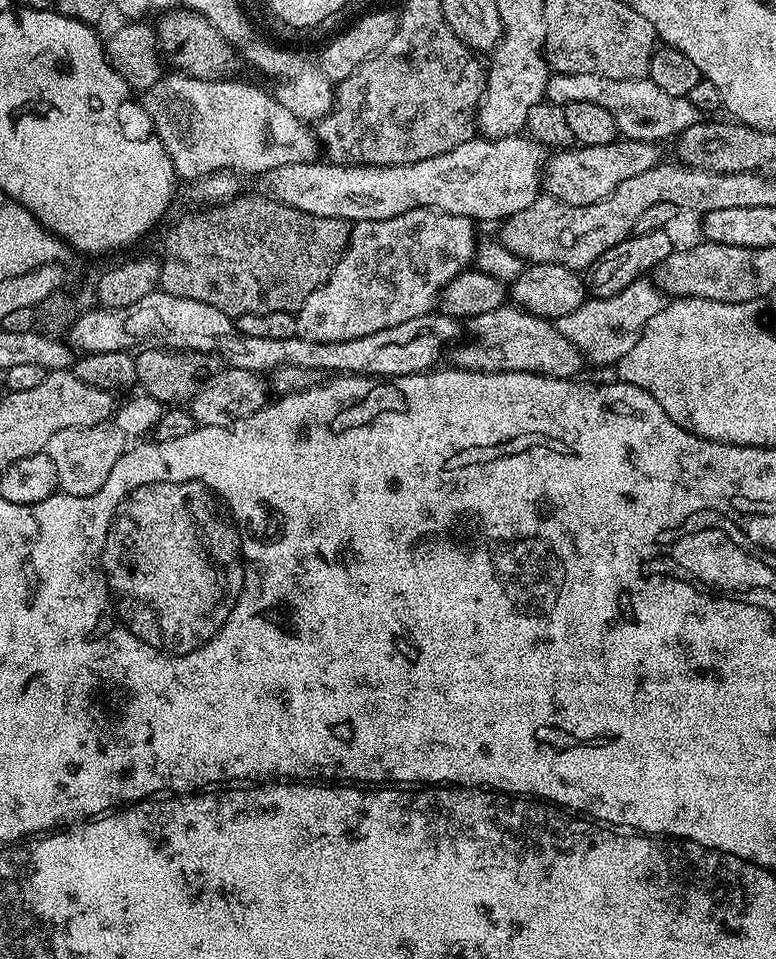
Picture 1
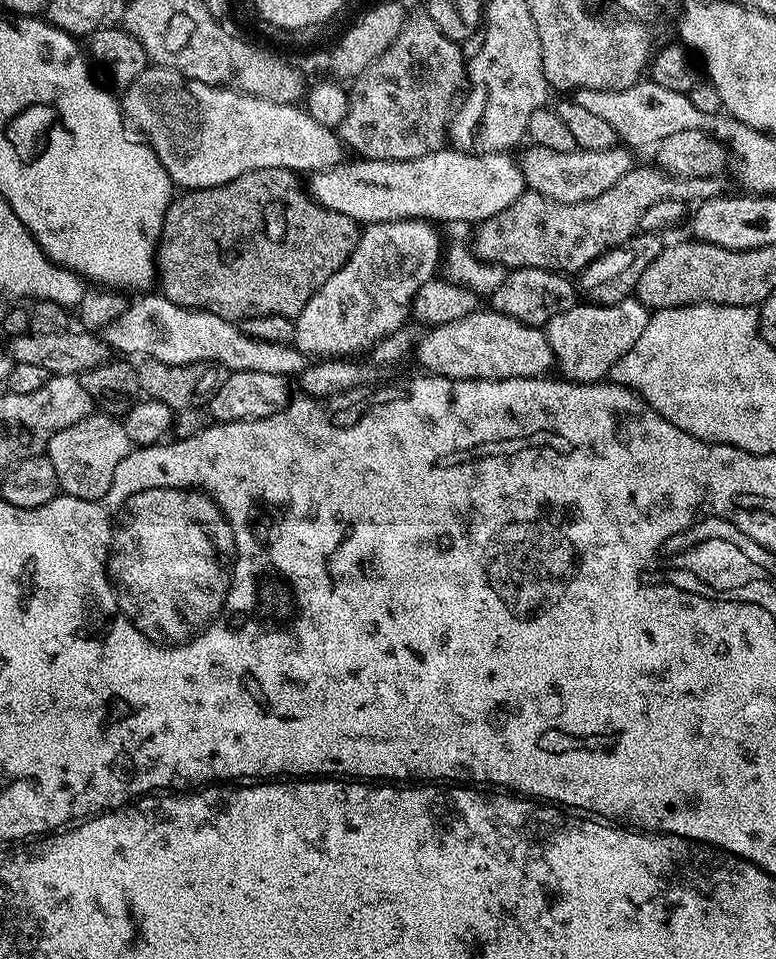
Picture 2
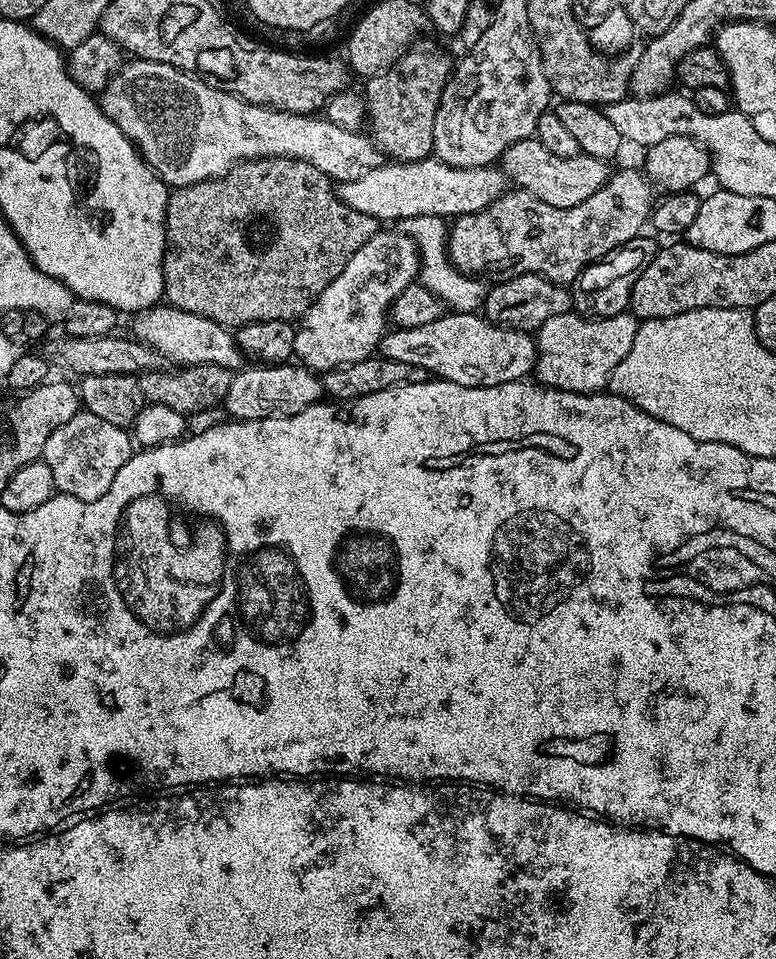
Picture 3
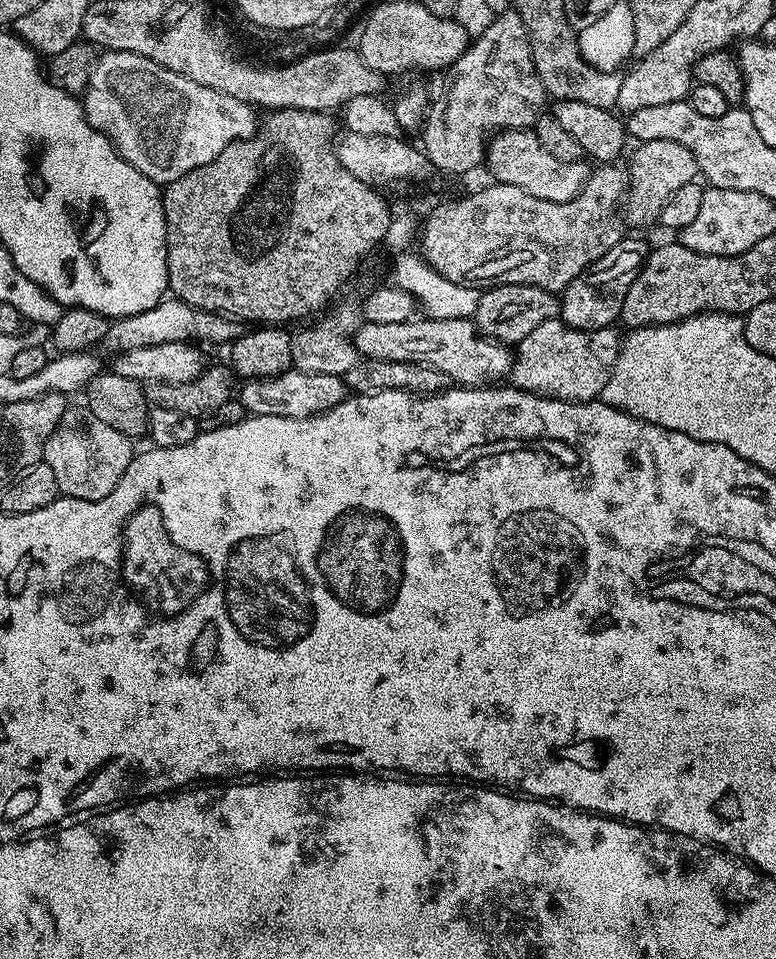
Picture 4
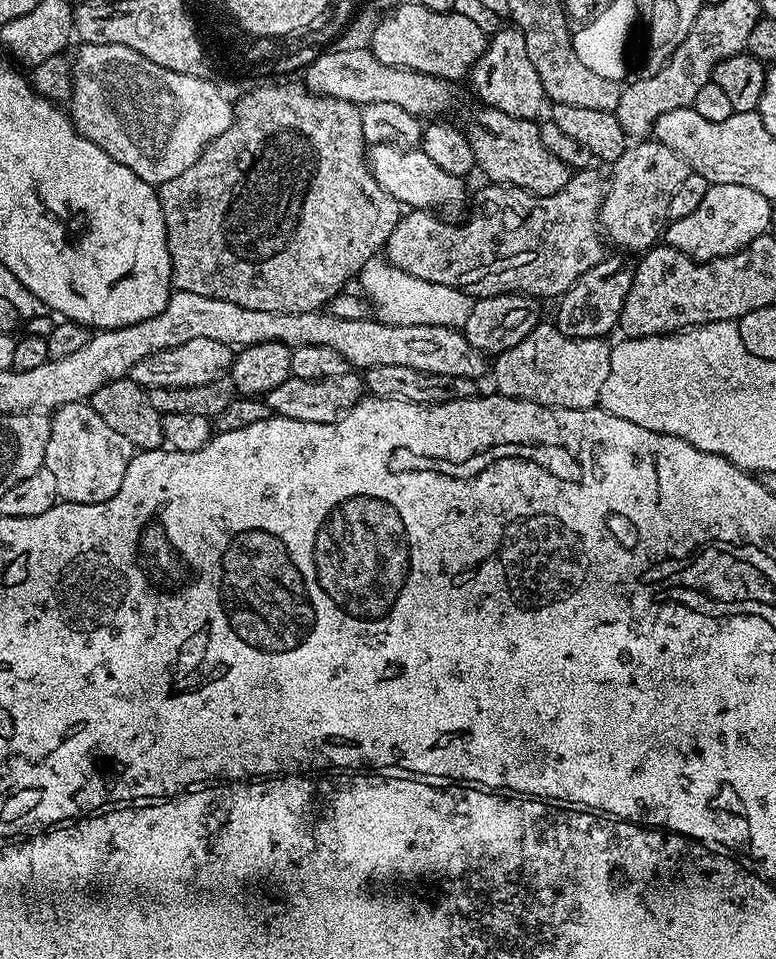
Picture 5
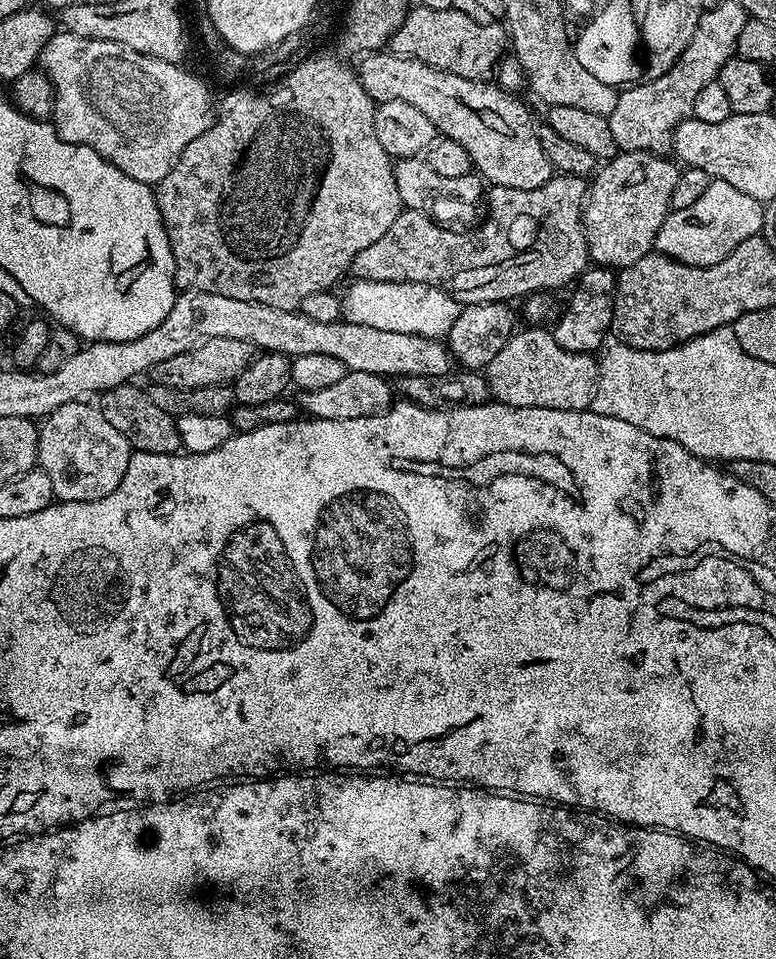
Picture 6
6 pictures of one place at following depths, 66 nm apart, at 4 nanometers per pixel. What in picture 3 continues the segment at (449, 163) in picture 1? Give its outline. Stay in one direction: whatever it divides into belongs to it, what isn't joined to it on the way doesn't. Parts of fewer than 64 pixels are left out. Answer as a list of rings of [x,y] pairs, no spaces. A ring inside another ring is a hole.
[[[406,160],[385,162],[366,170],[356,180],[339,185],[338,195],[346,206],[370,214],[378,222],[395,222],[422,215],[455,218],[474,214],[490,206],[506,190],[506,177],[499,167],[455,168],[441,160]]]

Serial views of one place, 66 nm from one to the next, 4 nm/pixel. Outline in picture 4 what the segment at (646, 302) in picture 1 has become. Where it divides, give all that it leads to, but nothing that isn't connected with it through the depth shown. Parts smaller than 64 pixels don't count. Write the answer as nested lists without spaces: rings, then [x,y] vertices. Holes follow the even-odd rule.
[[[559,318],[542,322],[542,326],[530,330],[530,334],[515,345],[511,387],[536,396],[548,396],[552,400],[587,402],[597,399],[603,393],[620,353],[622,336],[616,331],[615,327],[599,328],[593,332],[574,330]]]

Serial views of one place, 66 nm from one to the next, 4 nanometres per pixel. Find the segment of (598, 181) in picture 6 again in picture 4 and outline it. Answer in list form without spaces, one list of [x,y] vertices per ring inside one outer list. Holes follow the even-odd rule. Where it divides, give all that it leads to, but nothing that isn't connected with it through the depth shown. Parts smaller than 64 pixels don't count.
[[[646,140],[626,164],[628,174],[628,190],[622,204],[622,216],[636,228],[644,228],[647,224],[655,225],[660,219],[662,206],[670,202],[670,198],[680,187],[693,183],[697,179],[696,159],[682,142],[669,140]]]

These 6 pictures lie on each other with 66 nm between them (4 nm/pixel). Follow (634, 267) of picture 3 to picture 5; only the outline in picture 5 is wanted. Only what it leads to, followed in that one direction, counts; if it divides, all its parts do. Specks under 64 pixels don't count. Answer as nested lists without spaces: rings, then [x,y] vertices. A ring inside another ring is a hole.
[[[605,255],[582,278],[574,282],[564,295],[559,297],[554,323],[556,329],[570,338],[604,338],[607,332],[616,332],[620,323],[622,306],[626,302],[626,294],[632,285],[633,265],[623,260],[623,255]]]

